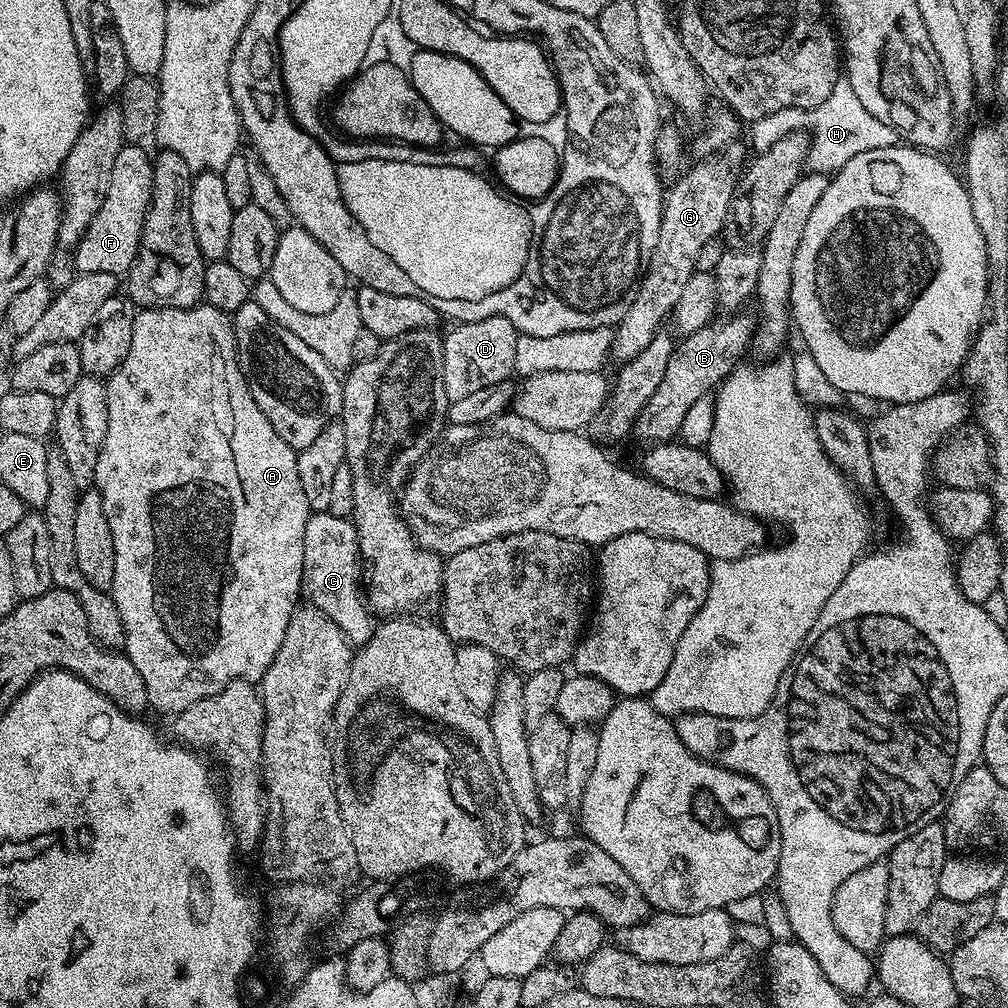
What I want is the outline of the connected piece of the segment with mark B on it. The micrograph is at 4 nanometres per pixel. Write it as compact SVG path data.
M732 314L725 324L711 323L706 325L702 330L698 330L694 334L683 337L677 343L674 351L670 354L670 363L666 366L666 374L662 378L662 382L658 382L658 390L654 390L650 402L646 402L646 406L642 406L642 410L638 414L638 422L634 429L635 439L648 440L647 442L672 442L677 439L676 436L680 432L680 427L684 424L684 419L688 416L688 411L707 394L708 391L719 389L720 385L736 371L741 363L740 355L748 348L748 343L753 343L756 334L756 320L748 316L736 316L740 314Z

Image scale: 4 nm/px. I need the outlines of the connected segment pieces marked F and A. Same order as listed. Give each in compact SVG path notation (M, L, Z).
M125 143L114 158L114 170L110 178L110 190L102 202L102 210L94 214L94 222L75 250L76 272L93 272L94 274L114 274L120 278L132 269L140 249L144 215L148 213L152 197L152 161L147 147L139 144Z
M201 302L195 308L145 308L137 311L134 318L134 334L130 338L130 351L120 356L112 375L106 380L106 438L98 454L96 483L102 494L102 510L106 510L106 522L110 522L110 538L114 538L114 582L112 597L122 614L122 626L126 634L123 651L134 662L142 682L146 685L148 703L160 712L175 714L202 702L202 698L221 692L230 682L263 680L282 638L286 638L286 626L290 626L292 613L298 607L302 589L302 538L306 534L306 522L310 509L306 494L302 494L302 482L298 482L297 449L291 448L270 426L270 418L258 410L248 379L244 376L236 357L236 332L232 329L229 313Z

